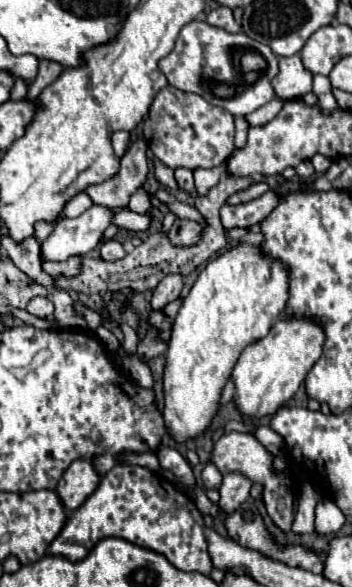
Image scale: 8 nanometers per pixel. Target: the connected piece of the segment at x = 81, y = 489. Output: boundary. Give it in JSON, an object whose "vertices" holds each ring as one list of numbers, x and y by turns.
{"vertices":[[75,460,61,476,55,492,65,510,79,508,99,484,99,474,87,460]]}

